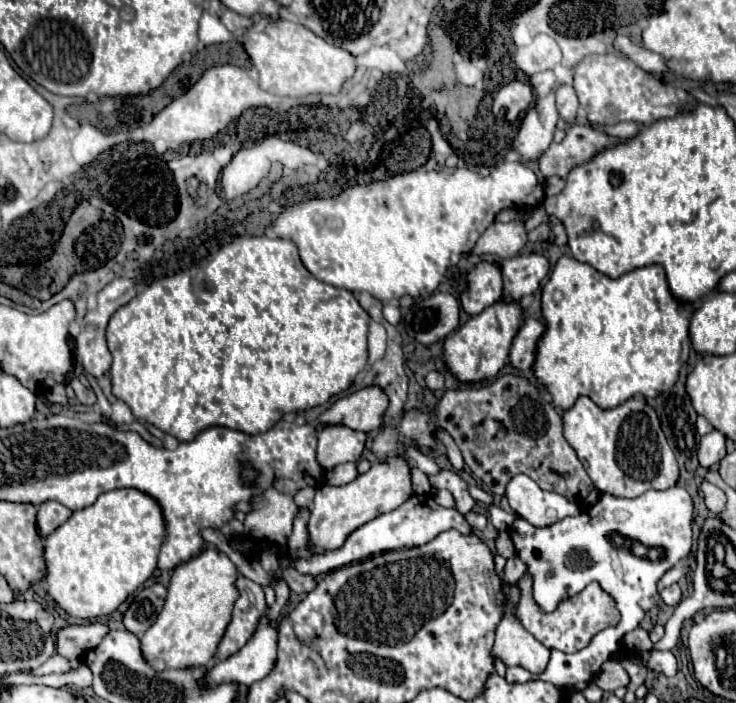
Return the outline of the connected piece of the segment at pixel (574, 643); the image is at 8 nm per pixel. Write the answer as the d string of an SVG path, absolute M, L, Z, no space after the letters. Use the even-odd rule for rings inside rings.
M525 572L515 582L515 586L521 590L521 596L513 606L513 616L547 648L555 648L561 652L577 652L585 648L597 632L619 622L619 610L615 606L615 600L597 582L591 582L579 594L559 602L559 606L553 612L541 610L539 604L533 600L533 576L529 572Z

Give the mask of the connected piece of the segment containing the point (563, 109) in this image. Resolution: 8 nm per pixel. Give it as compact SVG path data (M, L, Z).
M559 84L555 88L555 96L557 96L557 110L559 110L561 118L569 124L575 122L575 114L577 114L577 108L579 108L575 88L571 84Z

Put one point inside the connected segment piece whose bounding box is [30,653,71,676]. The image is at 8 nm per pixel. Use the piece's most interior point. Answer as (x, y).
(58, 664)

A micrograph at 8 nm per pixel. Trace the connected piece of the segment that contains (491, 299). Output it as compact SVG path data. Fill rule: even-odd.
M479 262L467 276L469 288L461 294L461 306L467 314L481 314L485 308L501 300L501 272L499 266Z

